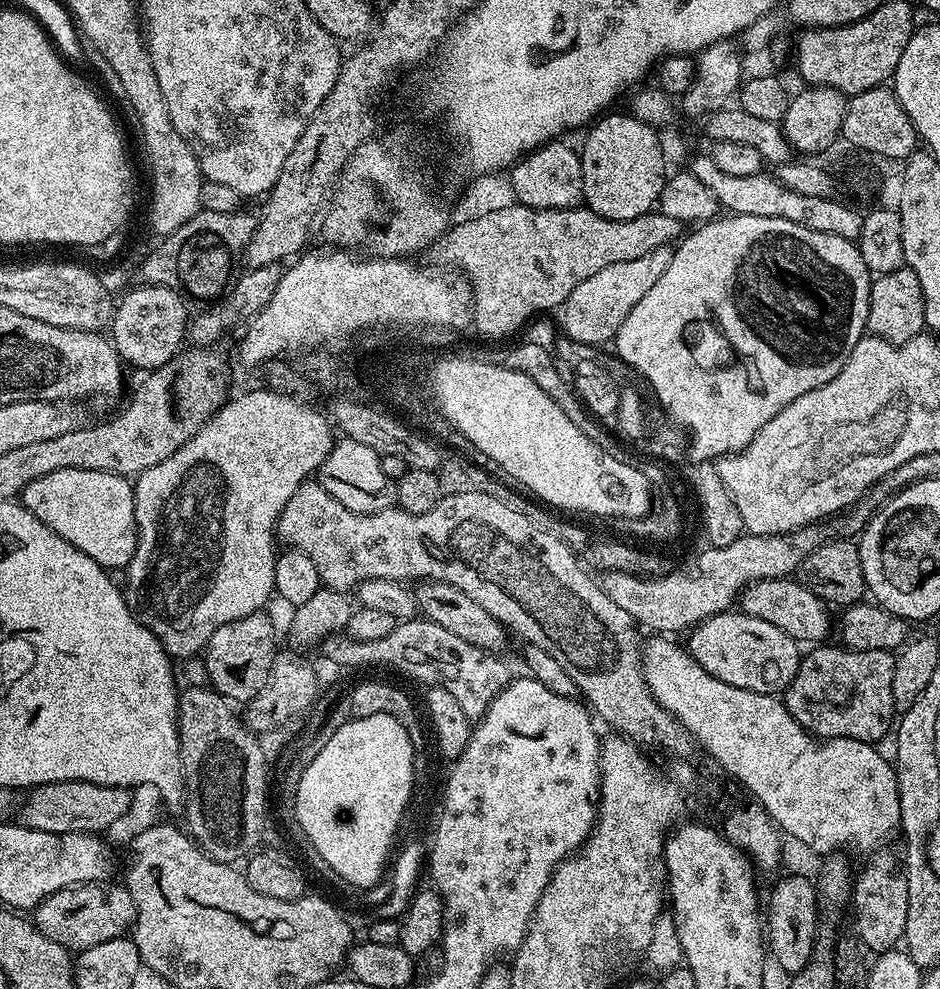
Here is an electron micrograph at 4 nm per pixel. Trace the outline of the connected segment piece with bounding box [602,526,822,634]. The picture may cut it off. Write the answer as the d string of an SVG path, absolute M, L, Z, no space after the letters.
M809 526L780 536L745 534L738 538L738 542L730 542L730 546L705 547L705 552L698 553L693 560L686 561L684 565L681 563L672 573L660 577L605 571L602 587L610 602L614 602L614 606L622 606L622 610L626 610L641 629L649 628L652 634L684 634L706 618L729 611L739 601L747 584L791 577L801 562L822 543L818 529Z

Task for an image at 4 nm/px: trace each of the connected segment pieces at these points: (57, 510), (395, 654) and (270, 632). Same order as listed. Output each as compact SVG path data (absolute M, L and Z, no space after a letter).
M54 470L54 474L42 474L24 487L22 506L41 520L54 534L66 538L82 554L90 554L94 562L109 570L127 569L136 549L136 515L134 514L134 484L131 479L102 470Z
M423 618L397 623L386 638L377 640L354 640L347 634L333 634L324 640L322 649L326 659L341 664L344 670L362 670L358 668L380 664L405 668L414 674L416 682L424 683L424 686L450 690L466 718L473 722L484 715L490 702L494 702L510 679L508 668L497 653L470 646L470 642L458 638L458 634L450 634L450 630Z
M261 610L254 614L246 614L246 618L238 618L234 622L226 622L226 626L218 626L218 630L214 630L207 646L204 647L202 659L204 668L208 672L208 684L220 694L239 697L251 696L257 688L260 688L260 683L268 680L278 645L276 645L276 624L266 613L267 611Z

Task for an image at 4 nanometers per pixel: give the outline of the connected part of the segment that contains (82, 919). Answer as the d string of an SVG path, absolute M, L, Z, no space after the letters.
M120 882L78 884L58 890L34 909L36 929L69 950L83 950L124 936L135 919L134 898L130 898L127 887Z

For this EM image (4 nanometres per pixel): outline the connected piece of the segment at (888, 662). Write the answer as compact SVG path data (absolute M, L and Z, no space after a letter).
M816 646L812 653L805 655L801 659L798 670L794 674L794 678L788 684L786 691L783 693L782 699L784 705L790 710L790 714L797 720L805 731L817 738L854 738L855 740L866 740L869 742L880 742L884 735L889 735L890 729L894 724L894 666L896 665L896 656L889 650L858 650L857 648L845 648L843 646L835 646L836 648L824 648L828 646Z

